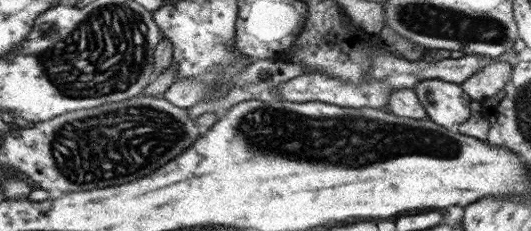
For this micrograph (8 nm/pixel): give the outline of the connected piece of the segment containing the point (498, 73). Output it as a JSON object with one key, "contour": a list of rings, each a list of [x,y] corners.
{"contour":[[[494,59],[492,63],[473,74],[469,81],[463,82],[460,86],[473,100],[495,98],[496,93],[510,81],[511,72],[512,65],[509,61]]]}

